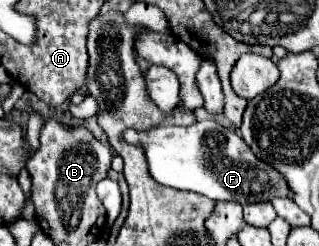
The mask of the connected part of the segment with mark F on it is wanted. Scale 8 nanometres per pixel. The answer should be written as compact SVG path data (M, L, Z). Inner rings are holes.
M203 120L187 128L165 124L149 132L129 130L123 136L131 144L143 144L149 174L163 186L197 192L211 200L233 200L239 204L271 202L275 196L293 196L285 176L259 160L235 128L225 128L217 120Z

